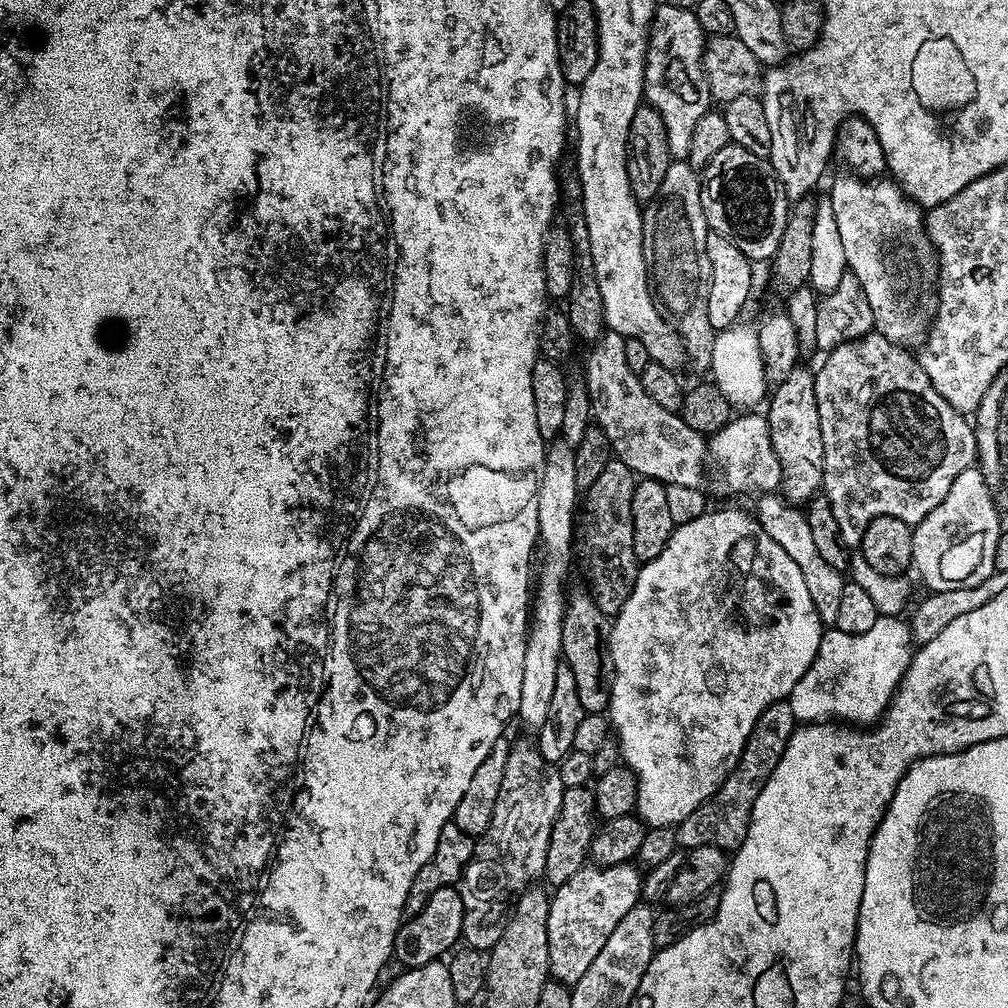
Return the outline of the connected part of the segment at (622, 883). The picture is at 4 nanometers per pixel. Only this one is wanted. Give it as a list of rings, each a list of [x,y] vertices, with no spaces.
[[[632,862],[605,868],[585,866],[574,874],[574,878],[570,878],[570,882],[559,885],[551,893],[546,922],[551,979],[571,986],[580,981],[586,970],[590,970],[602,946],[606,946],[606,938],[614,934],[614,926],[630,914],[633,906],[641,903],[641,879],[641,869]]]

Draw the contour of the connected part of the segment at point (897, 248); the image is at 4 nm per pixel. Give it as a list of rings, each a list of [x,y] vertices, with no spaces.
[[[851,174],[843,175],[833,182],[830,199],[834,219],[838,222],[838,235],[842,238],[842,250],[846,250],[848,272],[864,291],[864,297],[872,311],[875,331],[890,342],[899,344],[901,348],[915,349],[923,345],[932,317],[936,315],[938,265],[936,250],[924,228],[925,213],[891,178],[871,180]]]

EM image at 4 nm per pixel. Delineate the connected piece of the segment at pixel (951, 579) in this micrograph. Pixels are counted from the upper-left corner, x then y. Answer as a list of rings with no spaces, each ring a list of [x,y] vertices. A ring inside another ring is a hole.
[[[973,466],[962,470],[962,474],[954,478],[954,486],[950,486],[946,498],[942,498],[942,502],[938,502],[938,506],[934,506],[934,510],[930,510],[930,514],[926,514],[926,518],[922,518],[922,522],[915,525],[912,530],[914,572],[924,579],[924,584],[928,587],[926,589],[932,592],[958,590],[962,587],[978,586],[984,579],[990,578],[996,571],[994,546],[998,546],[998,538],[1002,531],[1000,516],[1002,516],[1001,509],[997,508],[996,500],[986,486],[979,467]]]

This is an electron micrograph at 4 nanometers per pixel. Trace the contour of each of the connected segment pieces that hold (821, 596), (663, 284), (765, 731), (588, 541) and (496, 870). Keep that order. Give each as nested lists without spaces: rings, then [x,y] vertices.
[[[764,494],[759,497],[760,512],[758,519],[773,538],[794,558],[798,570],[802,570],[802,578],[806,582],[806,590],[810,590],[810,602],[814,602],[814,610],[820,615],[820,623],[824,626],[835,625],[838,618],[838,606],[842,599],[842,590],[846,583],[841,569],[830,566],[822,554],[818,554],[818,546],[814,546],[814,534],[810,534],[807,515],[797,505],[789,504],[780,494]]]
[[[673,159],[666,170],[666,178],[662,178],[662,186],[658,186],[658,194],[653,200],[643,205],[644,218],[644,257],[648,263],[648,282],[656,297],[657,305],[665,316],[669,317],[680,337],[684,340],[684,350],[690,364],[696,368],[707,369],[712,362],[712,343],[716,340],[716,332],[710,322],[710,258],[706,254],[706,238],[709,226],[706,214],[702,210],[700,186],[702,176],[687,159]]]
[[[787,700],[774,702],[762,713],[758,722],[754,722],[754,730],[750,730],[750,738],[742,750],[736,769],[728,775],[728,781],[706,803],[698,806],[690,818],[675,825],[676,842],[681,849],[718,846],[723,852],[732,854],[742,846],[742,842],[746,842],[754,802],[758,802],[758,794],[762,794],[770,774],[774,774],[774,766],[782,762],[782,754],[797,727],[796,715]]]
[[[614,458],[606,465],[601,477],[598,478],[590,490],[586,493],[586,500],[592,503],[592,508],[583,509],[582,528],[588,533],[584,536],[584,568],[588,571],[588,584],[592,596],[596,600],[596,605],[610,618],[615,618],[625,605],[626,599],[634,590],[634,582],[637,581],[637,574],[640,569],[640,561],[634,554],[632,521],[632,499],[636,489],[637,477],[619,459]]]
[[[513,743],[509,747],[502,790],[498,790],[498,802],[494,802],[494,818],[476,840],[472,860],[458,885],[464,911],[460,934],[467,947],[494,947],[510,905],[525,888],[543,877],[546,846],[550,846],[550,830],[554,818],[558,818],[564,789],[559,767],[546,762],[535,743]]]

